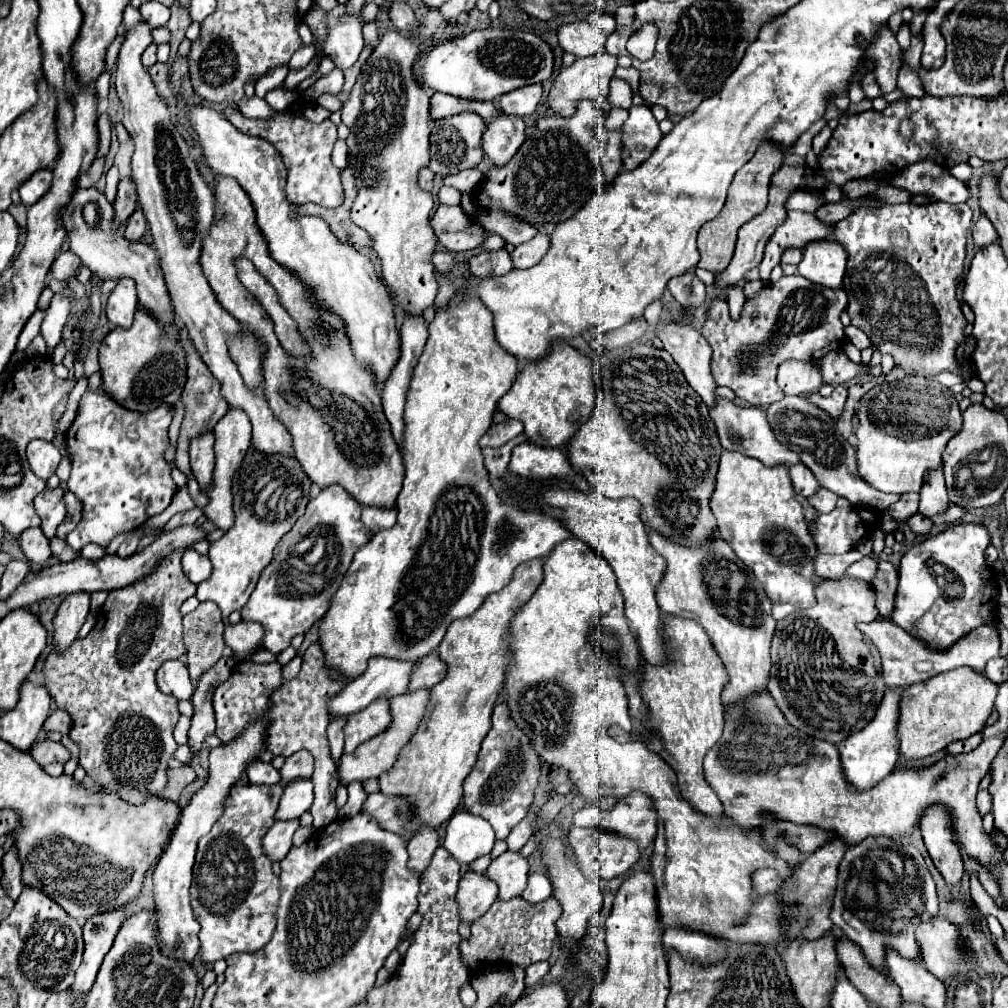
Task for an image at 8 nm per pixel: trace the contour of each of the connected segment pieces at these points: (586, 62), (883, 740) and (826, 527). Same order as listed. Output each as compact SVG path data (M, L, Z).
M601 52L589 58L577 58L571 66L561 68L561 72L557 74L549 92L549 102L547 102L549 108L561 118L571 118L581 100L593 100L595 104L605 102L609 96L609 82L615 74L615 68L617 68L617 58L611 56L609 52Z
M887 690L875 718L859 732L853 732L847 736L843 742L837 744L839 748L839 758L841 758L841 770L849 786L853 786L857 792L867 792L873 786L877 786L887 774L893 772L895 762L897 762L897 750L895 750L895 718L899 718L897 706L899 706L899 694L903 690Z
M845 498L837 500L837 506L829 514L817 514L809 524L809 532L819 554L845 554L857 546L865 536L865 518L861 506L851 504Z

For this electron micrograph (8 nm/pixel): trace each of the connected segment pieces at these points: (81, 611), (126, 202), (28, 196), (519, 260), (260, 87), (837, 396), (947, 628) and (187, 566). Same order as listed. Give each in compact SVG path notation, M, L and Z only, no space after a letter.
M73 592L67 594L65 600L61 602L55 618L53 618L53 646L61 652L67 650L67 646L77 638L85 616L89 612L89 600L91 594L89 592Z
M123 178L119 182L119 190L117 190L117 198L113 202L113 210L115 210L115 224L125 224L127 218L133 214L137 204L137 190L131 178Z
M39 170L39 172L35 172L35 174L21 186L21 190L19 190L21 202L23 202L25 206L33 206L43 194L49 192L51 180L53 180L51 170Z
M541 232L535 238L531 238L529 242L523 242L519 246L515 246L513 252L511 252L513 268L531 268L531 266L535 266L545 256L547 248L549 248L549 236L545 236Z
M287 64L277 66L277 68L271 68L267 74L263 74L263 78L259 78L259 80L257 80L255 94L263 98L263 96L265 96L269 90L277 88L277 86L279 86L279 84L285 80L287 72L289 72L289 66L287 66Z
M839 384L839 386L835 386L831 396L821 396L819 392L815 392L815 394L809 394L807 398L815 406L819 406L827 414L831 414L831 418L837 418L843 412L843 406L845 406L845 400L847 400L847 388L843 384Z
M955 524L943 532L925 538L905 552L899 564L899 586L895 596L895 610L889 620L921 640L933 650L949 650L959 638L967 636L971 630L993 624L993 610L997 608L997 576L995 570L985 562L985 548L991 544L991 536L981 524Z
M193 548L187 550L183 554L183 572L187 574L187 578L193 582L193 584L199 584L203 580L209 578L211 574L211 562L207 556L201 556L199 552L195 552Z

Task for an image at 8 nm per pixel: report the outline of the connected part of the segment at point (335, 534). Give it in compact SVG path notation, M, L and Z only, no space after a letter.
M327 486L307 504L305 514L281 538L273 562L263 570L249 602L241 610L243 620L263 626L263 650L279 654L291 644L293 636L305 634L323 618L355 552L371 538L361 524L361 510L361 504L343 486Z

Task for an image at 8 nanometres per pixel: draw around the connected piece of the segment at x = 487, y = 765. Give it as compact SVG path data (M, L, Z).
M505 702L495 706L491 722L493 726L481 744L479 760L463 784L463 804L467 812L489 820L497 838L507 838L511 828L527 816L527 810L535 798L535 788L541 774L541 760L535 754L529 738L511 720Z

